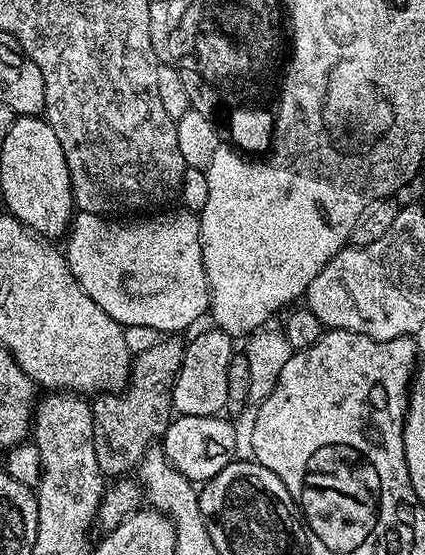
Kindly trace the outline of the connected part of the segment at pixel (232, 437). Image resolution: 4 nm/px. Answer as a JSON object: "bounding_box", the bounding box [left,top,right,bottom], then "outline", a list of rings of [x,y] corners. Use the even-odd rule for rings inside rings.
{"bounding_box":[161,414,239,485],"outline":[[[176,414],[171,424],[165,429],[161,440],[163,456],[192,483],[202,485],[208,479],[217,477],[225,465],[234,463],[237,458],[235,450],[239,447],[239,435],[230,423],[230,418],[223,419],[222,414],[193,417],[192,415]]]}

